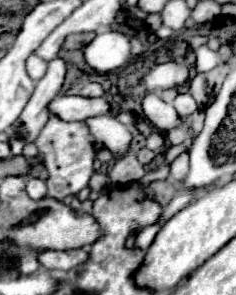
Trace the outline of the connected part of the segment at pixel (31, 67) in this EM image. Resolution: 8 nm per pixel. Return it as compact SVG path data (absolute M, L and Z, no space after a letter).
M30 55L28 61L26 61L26 71L28 71L32 81L42 79L44 73L46 73L46 61L42 61L38 55Z

